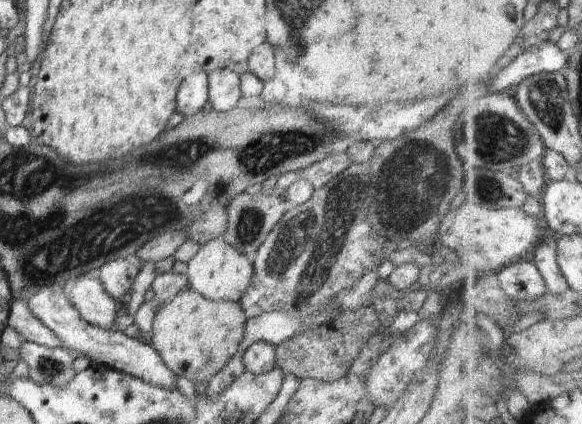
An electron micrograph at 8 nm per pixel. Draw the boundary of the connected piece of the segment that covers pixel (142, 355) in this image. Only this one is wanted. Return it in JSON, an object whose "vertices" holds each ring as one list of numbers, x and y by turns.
{"vertices":[[51,285,43,287,28,299,27,307,31,313,59,337,61,345,77,356,85,355,91,357,93,362,108,365,127,375,138,377,141,381,146,381,161,387,161,389,178,389,175,375,163,363,155,349,150,344,139,343,135,338,130,338,123,332,105,330,93,325,89,325,81,319,80,313,69,303,66,295,61,291,61,285]]}

